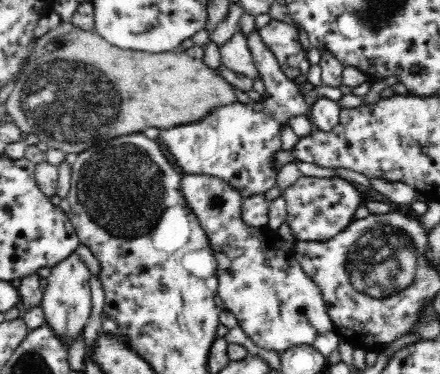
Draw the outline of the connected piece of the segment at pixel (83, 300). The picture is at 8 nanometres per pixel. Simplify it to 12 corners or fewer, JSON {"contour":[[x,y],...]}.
{"contour":[[73,252],[51,268],[41,308],[67,349],[92,310],[91,277]]}

